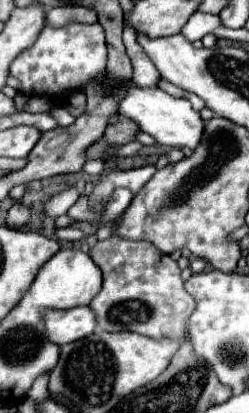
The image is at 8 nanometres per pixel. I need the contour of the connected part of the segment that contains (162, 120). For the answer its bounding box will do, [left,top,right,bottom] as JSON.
[118,83,204,151]

